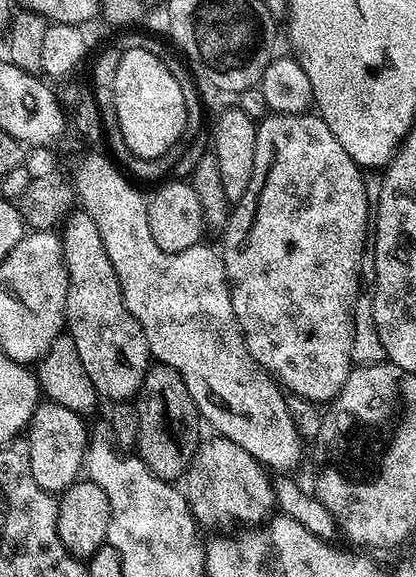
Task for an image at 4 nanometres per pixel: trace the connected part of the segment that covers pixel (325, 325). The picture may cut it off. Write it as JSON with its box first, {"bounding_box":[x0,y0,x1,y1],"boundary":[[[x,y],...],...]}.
{"bounding_box":[225,112,371,404],"boundary":[[[306,112],[302,114],[277,114],[270,113],[257,122],[257,137],[262,143],[273,146],[273,163],[265,174],[265,183],[257,194],[257,207],[253,210],[253,223],[249,226],[249,235],[245,238],[245,247],[232,259],[226,261],[225,273],[229,276],[229,291],[231,292],[231,304],[235,308],[237,323],[245,337],[247,348],[251,356],[263,369],[268,370],[278,383],[290,395],[306,398],[309,402],[329,404],[336,399],[337,394],[345,387],[345,381],[349,371],[354,369],[352,360],[353,342],[353,303],[359,295],[357,288],[357,269],[361,266],[361,253],[367,250],[367,235],[371,230],[371,207],[367,200],[366,177],[362,167],[358,166],[347,152],[343,152],[343,144],[335,140],[331,128],[316,113]]]}

